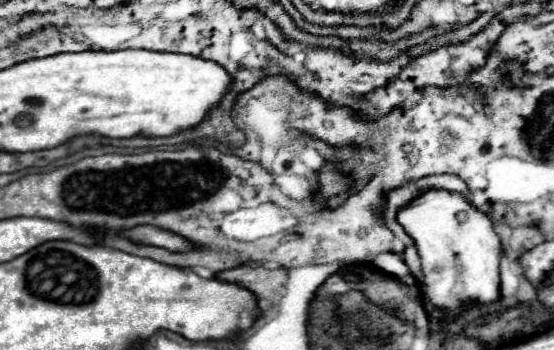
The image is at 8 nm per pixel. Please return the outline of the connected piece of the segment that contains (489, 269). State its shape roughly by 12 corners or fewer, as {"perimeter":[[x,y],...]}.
{"perimeter":[[431,189],[399,211],[441,325],[499,299],[491,219]]}

